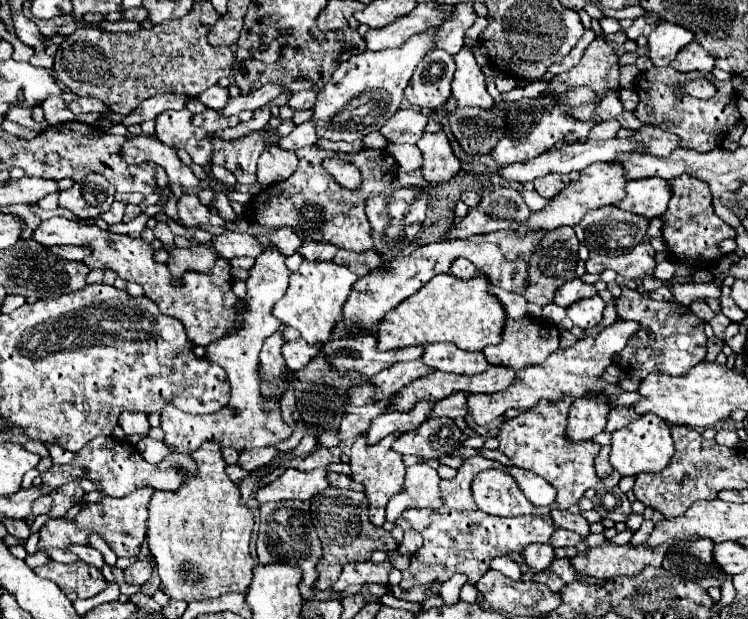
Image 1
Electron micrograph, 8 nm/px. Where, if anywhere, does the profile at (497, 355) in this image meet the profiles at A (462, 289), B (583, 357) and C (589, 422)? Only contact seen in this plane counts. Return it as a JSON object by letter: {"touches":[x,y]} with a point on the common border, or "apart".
{"A":{"touches":[500,336]},"B":{"touches":[537,363]},"C":"apart"}

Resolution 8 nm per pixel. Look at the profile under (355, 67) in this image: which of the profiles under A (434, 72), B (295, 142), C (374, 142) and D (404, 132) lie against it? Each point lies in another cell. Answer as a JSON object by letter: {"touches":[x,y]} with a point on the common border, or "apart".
{"A":{"touches":[412,74]},"B":{"touches":[315,128]},"C":{"touches":[369,133]},"D":{"touches":[389,118]}}

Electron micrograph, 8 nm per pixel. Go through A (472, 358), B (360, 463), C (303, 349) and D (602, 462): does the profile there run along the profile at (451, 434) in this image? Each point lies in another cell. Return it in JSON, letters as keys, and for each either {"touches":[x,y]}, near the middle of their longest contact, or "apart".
{"A":"apart","B":{"touches":[393,447]},"C":"apart","D":"apart"}

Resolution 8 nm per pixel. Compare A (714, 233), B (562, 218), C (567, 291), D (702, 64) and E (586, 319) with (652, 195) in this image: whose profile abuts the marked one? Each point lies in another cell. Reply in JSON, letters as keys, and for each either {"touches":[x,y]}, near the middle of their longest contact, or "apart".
{"A":{"touches":[669,197]},"B":{"touches":[624,193]},"C":"apart","D":"apart","E":"apart"}

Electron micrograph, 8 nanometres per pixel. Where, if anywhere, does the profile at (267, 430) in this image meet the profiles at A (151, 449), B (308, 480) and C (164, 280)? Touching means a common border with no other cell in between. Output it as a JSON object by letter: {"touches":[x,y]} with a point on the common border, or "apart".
{"A":{"touches":[167,446]},"B":"apart","C":{"touches":[226,334]}}

